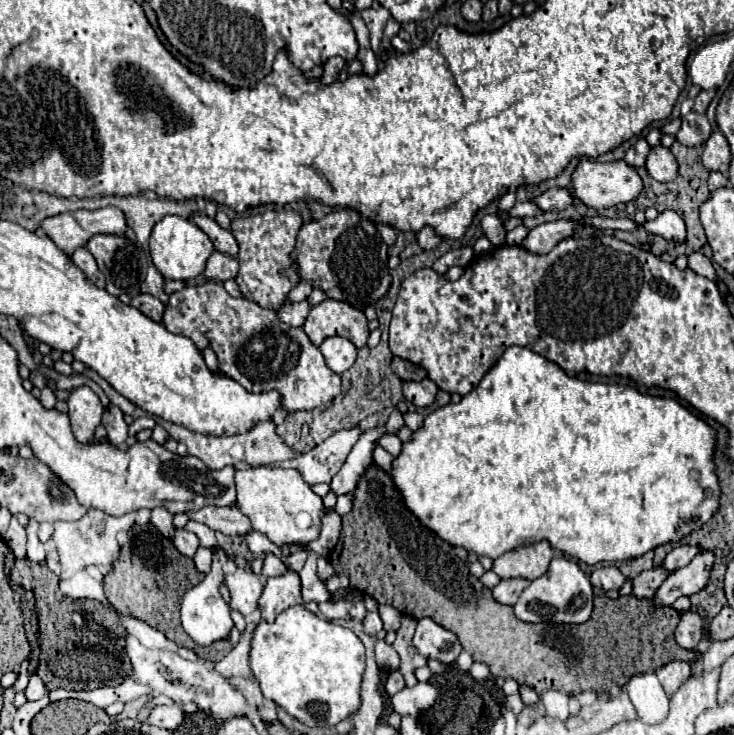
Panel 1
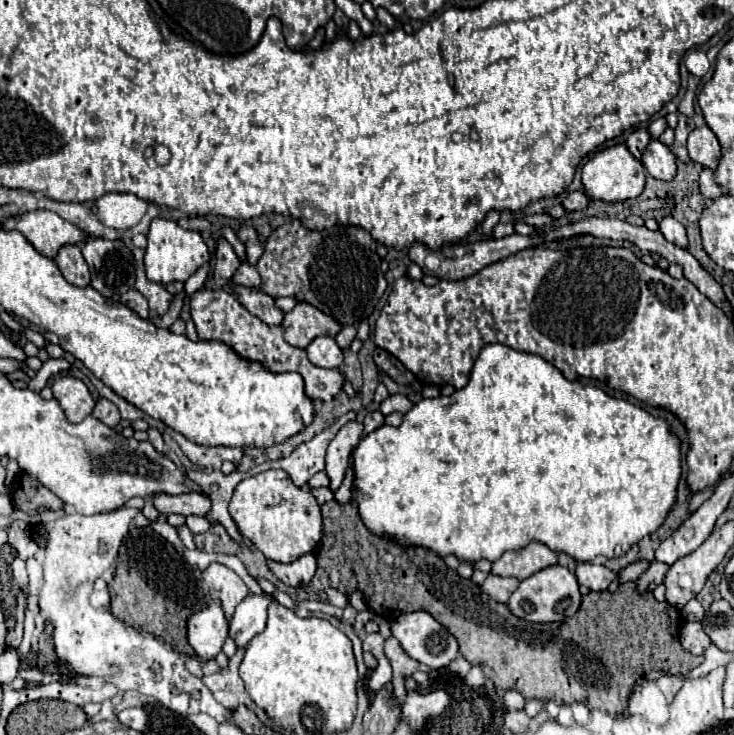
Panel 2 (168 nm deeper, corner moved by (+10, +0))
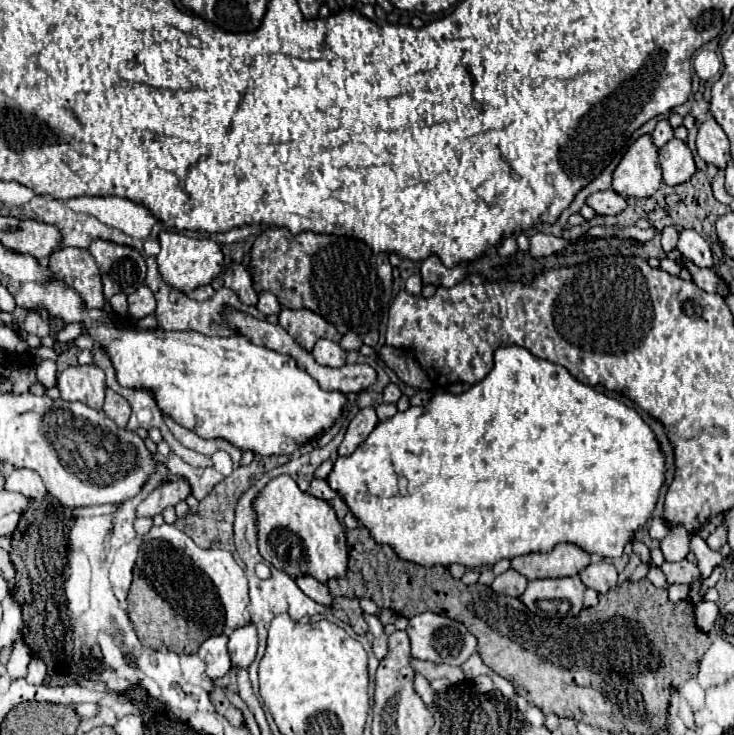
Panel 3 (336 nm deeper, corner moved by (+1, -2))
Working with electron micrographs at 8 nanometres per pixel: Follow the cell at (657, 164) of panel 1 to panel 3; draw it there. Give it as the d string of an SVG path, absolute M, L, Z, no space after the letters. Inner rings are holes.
M673 138L659 150L659 164L663 170L663 182L667 186L677 186L687 182L695 174L695 160L691 150L683 140Z

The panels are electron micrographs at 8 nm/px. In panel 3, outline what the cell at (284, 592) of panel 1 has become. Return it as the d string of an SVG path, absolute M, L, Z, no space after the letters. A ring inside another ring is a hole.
M247 624L243 628L237 628L229 636L229 656L231 656L231 670L249 668L249 664L255 660L257 654L257 630L255 626Z

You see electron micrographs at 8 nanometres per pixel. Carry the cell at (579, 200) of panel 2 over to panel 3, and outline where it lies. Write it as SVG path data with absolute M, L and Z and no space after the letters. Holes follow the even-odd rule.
M603 190L603 192L595 192L587 198L587 204L597 210L599 214L621 214L627 208L627 198L617 194L615 190Z

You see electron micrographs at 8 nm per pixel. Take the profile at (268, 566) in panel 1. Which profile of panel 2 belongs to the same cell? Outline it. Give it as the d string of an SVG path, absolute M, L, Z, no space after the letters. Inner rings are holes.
M302 554L298 560L280 564L274 560L268 560L268 568L274 572L274 576L284 582L286 586L298 588L302 582L310 582L316 572L316 558L314 554Z

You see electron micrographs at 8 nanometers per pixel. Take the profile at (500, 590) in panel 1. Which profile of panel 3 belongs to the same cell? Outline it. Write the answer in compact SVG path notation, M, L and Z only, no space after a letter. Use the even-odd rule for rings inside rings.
M513 568L503 572L501 576L497 576L491 584L491 588L497 592L497 594L505 594L505 596L513 596L513 598L519 598L525 588L527 588L527 578L521 576L519 572L515 572Z

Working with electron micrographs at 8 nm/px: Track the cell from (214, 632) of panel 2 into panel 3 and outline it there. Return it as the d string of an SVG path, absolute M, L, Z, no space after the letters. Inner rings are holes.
M225 634L203 642L197 656L207 664L207 676L211 680L217 680L231 670L231 662L227 658L227 636Z

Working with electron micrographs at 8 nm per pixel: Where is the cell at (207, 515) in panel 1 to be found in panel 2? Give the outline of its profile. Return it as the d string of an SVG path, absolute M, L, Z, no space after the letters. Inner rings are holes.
M190 492L190 494L178 494L178 496L168 496L168 494L158 494L154 496L154 506L160 514L182 514L182 516L206 516L210 512L210 500L204 494Z

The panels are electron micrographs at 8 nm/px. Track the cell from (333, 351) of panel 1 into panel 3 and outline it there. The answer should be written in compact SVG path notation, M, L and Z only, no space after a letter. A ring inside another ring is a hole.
M325 338L317 340L311 354L317 360L317 364L321 364L321 366L339 368L339 366L345 364L345 350L341 350L341 346L337 342L331 342L331 340L325 340Z

